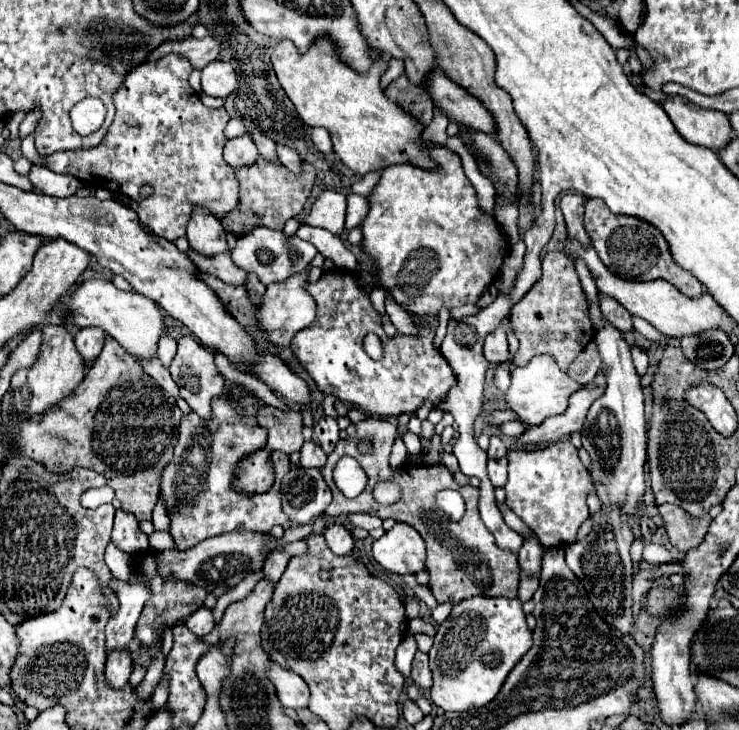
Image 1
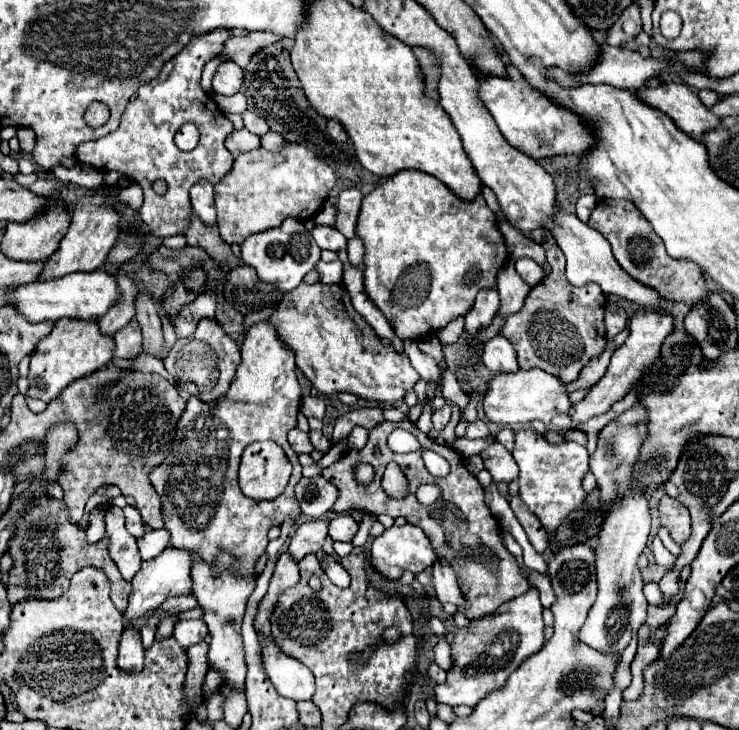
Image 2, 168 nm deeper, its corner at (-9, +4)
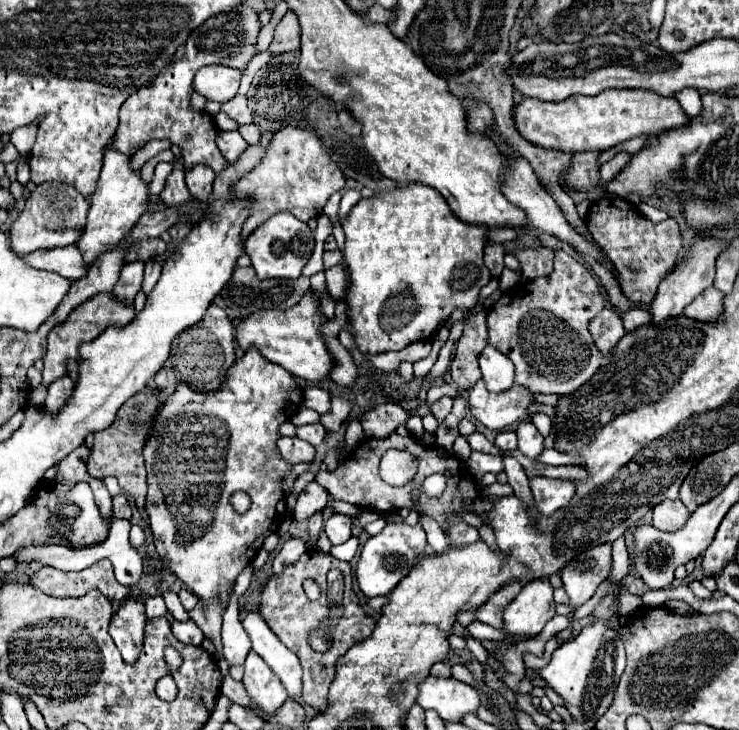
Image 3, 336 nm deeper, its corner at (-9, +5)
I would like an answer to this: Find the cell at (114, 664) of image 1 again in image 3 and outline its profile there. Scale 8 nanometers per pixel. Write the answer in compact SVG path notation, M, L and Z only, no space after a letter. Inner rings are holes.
M127 598L111 618L109 636L117 644L127 664L133 664L143 650L145 622L147 622L147 616L145 616L143 602L133 598Z

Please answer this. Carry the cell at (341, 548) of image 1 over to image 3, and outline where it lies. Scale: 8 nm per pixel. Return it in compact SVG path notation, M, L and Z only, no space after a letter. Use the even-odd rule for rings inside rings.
M333 514L325 522L325 534L331 544L343 544L351 538L351 520L345 514Z

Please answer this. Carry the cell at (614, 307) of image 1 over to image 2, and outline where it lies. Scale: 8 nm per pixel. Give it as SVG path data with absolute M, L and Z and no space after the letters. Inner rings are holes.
M609 305L605 311L605 327L607 327L607 337L615 337L619 331L623 331L629 325L629 317L625 309Z

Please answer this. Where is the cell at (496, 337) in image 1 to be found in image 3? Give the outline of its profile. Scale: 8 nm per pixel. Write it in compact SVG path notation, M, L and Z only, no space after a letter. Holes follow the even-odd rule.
M487 346L479 356L479 368L483 372L483 382L489 392L505 392L513 386L513 362L505 358L497 348Z

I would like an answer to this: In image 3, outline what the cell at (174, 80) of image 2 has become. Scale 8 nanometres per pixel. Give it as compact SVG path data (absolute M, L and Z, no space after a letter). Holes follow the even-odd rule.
M247 4L235 8L233 12L221 12L217 16L211 16L197 30L193 30L187 42L181 48L177 48L177 54L173 54L169 66L165 66L157 74L153 84L129 96L125 106L121 106L121 122L115 132L117 148L123 154L133 154L139 148L143 148L149 140L169 138L173 144L181 148L181 154L185 158L185 170L189 170L195 164L207 164L219 174L229 162L219 154L215 146L217 126L211 114L193 112L189 106L189 98L193 94L193 74L209 64L241 66L241 70L245 70L257 54L255 44L259 30L259 12L255 12Z

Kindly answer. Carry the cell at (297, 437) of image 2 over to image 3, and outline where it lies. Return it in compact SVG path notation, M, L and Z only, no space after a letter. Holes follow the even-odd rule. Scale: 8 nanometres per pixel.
M291 436L291 438L279 438L277 440L277 450L281 458L287 464L301 464L301 462L311 462L315 456L315 448L309 446L309 442L301 442L301 438Z

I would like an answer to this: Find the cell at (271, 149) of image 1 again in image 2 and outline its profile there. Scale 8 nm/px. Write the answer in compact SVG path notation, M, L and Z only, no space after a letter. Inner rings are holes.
M245 111L243 113L243 123L245 123L245 129L249 129L251 133L255 133L259 137L269 133L269 125L257 113L253 113L253 111Z

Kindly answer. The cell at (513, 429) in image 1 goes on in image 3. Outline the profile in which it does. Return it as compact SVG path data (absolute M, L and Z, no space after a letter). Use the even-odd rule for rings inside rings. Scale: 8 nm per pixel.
M543 412L533 414L533 416L531 416L531 422L537 426L537 430L539 430L543 436L547 436L547 434L551 432L551 418L549 418L547 414L543 414Z

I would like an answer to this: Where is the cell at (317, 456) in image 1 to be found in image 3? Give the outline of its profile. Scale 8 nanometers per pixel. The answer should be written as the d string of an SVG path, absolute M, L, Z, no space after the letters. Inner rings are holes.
M305 424L305 426L297 426L297 438L319 446L325 438L325 428L321 424Z

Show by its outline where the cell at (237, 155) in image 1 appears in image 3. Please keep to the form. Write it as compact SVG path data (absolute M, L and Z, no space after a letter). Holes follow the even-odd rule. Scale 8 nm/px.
M233 130L233 132L219 132L215 142L217 142L217 148L221 150L221 154L229 162L235 162L237 156L241 156L241 152L247 146L247 142L241 138L241 134L237 134L237 130Z

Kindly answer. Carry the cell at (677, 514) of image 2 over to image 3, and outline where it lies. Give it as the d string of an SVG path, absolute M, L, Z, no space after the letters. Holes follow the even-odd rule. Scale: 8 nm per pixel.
M665 500L653 510L653 526L657 526L663 532L679 530L687 522L687 518L689 512L685 510L681 500Z

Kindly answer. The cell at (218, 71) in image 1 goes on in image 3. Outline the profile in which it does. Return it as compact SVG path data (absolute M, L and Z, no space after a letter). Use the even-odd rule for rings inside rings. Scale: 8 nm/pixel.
M205 66L197 70L193 78L193 90L207 100L215 100L219 104L231 100L237 94L241 72L229 66Z

